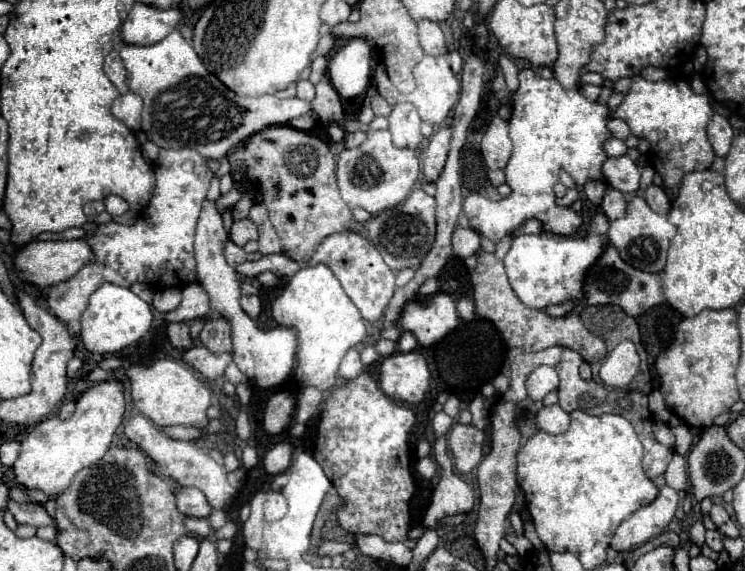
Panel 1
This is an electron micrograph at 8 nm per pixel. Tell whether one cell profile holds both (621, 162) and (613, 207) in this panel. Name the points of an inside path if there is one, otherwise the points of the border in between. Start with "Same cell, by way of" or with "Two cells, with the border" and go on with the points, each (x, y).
Two cells, with the border (608, 187), (615, 188), (615, 190), (619, 190), (619, 192), (624, 192), (628, 197)

